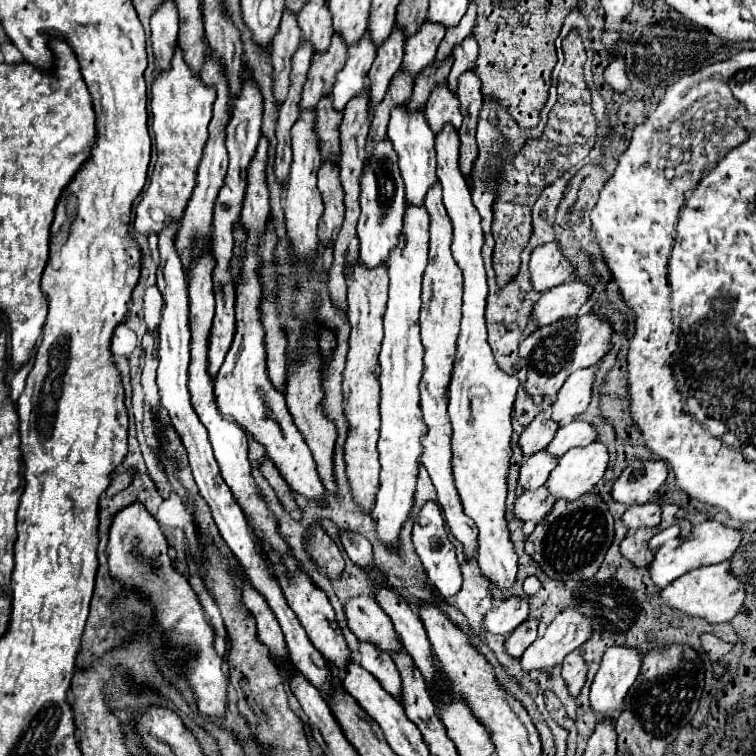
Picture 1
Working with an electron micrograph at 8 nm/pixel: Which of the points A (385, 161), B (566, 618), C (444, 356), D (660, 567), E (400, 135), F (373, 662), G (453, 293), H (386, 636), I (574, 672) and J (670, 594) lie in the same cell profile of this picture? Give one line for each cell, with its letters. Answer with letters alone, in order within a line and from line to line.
A
B
C G
D
E
F
H
I
J

